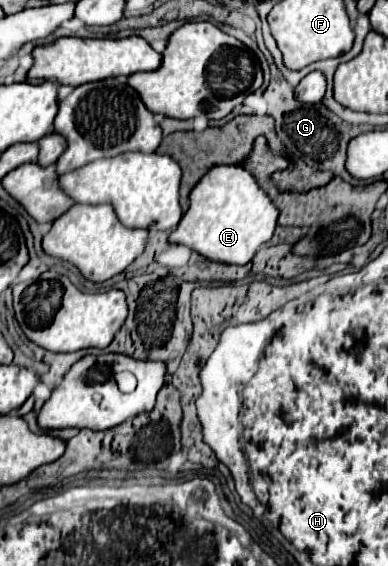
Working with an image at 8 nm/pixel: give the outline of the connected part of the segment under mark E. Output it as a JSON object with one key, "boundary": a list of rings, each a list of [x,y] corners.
{"boundary":[[[242,165],[212,167],[190,193],[190,207],[170,233],[170,243],[182,243],[210,261],[246,265],[276,227],[278,209]]]}

